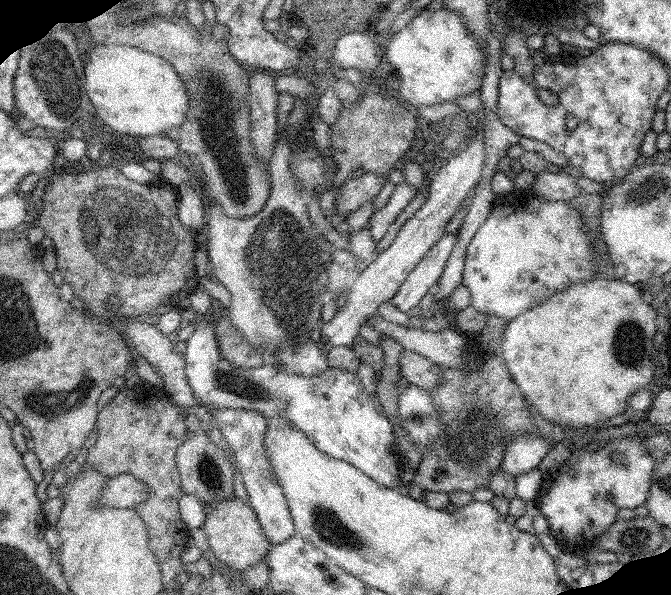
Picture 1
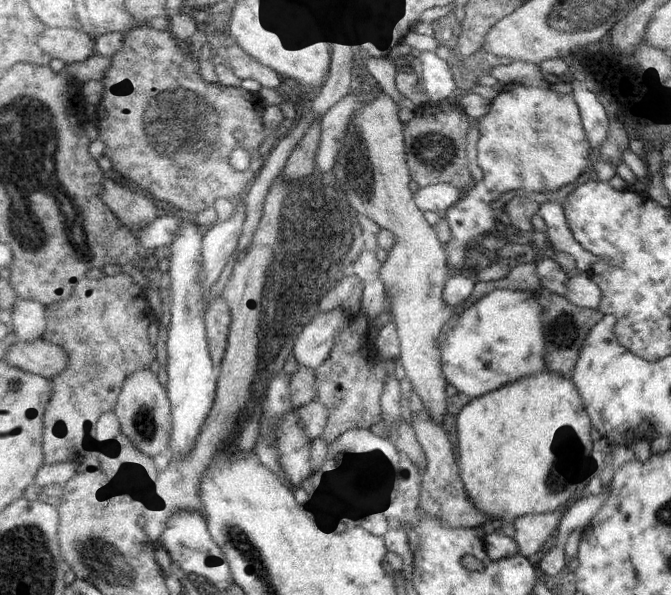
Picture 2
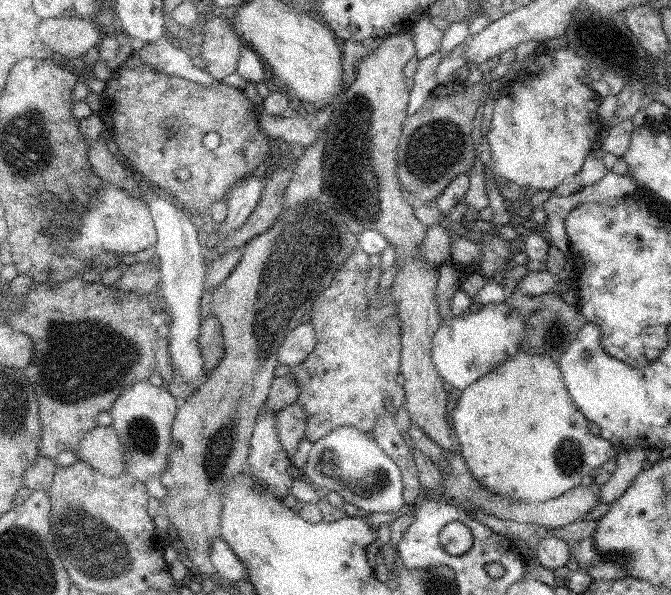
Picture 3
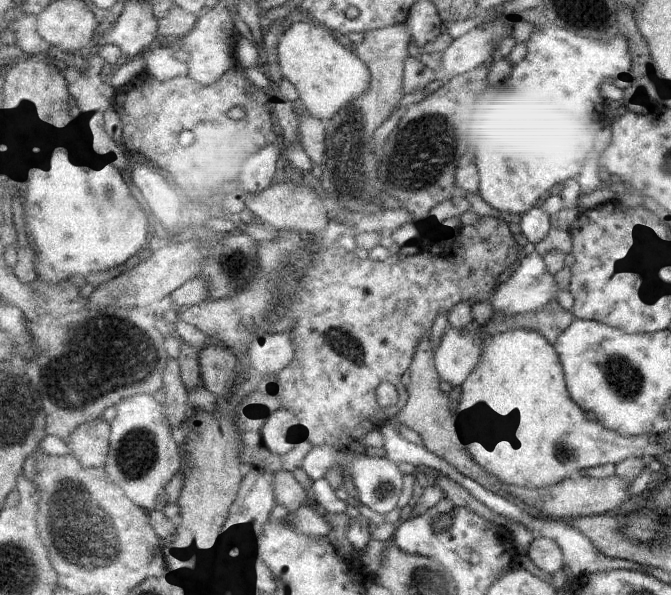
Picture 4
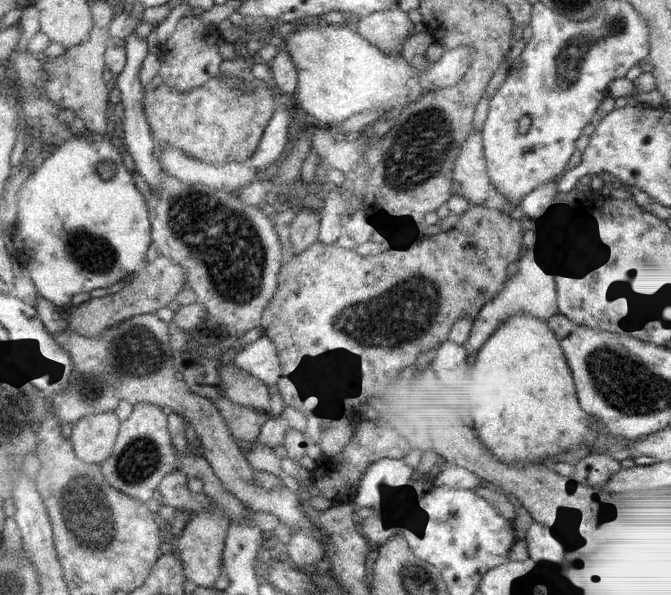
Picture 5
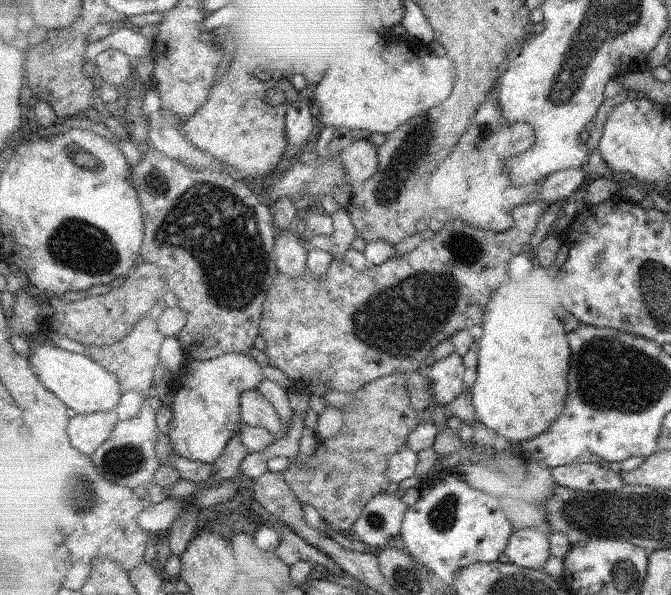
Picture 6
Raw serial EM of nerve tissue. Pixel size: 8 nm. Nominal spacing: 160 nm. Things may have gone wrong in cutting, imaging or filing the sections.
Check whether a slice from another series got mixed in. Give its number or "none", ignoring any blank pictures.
none

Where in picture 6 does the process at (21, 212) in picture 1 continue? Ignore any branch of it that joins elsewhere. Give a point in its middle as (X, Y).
(56, 4)

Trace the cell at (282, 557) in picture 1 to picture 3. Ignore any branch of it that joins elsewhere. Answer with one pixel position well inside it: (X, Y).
(229, 567)

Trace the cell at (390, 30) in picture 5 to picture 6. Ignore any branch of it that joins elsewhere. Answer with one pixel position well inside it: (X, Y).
(383, 13)

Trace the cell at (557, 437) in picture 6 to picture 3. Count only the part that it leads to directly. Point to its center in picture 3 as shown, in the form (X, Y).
(655, 407)

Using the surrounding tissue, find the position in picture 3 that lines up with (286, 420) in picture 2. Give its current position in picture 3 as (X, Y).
(284, 407)

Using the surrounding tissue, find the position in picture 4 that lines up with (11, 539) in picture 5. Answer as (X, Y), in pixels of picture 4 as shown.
(5, 537)

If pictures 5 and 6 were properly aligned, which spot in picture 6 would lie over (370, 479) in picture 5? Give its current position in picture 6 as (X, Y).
(366, 480)

